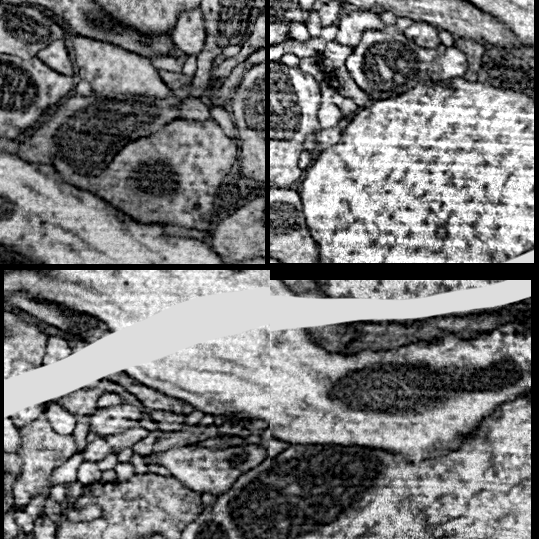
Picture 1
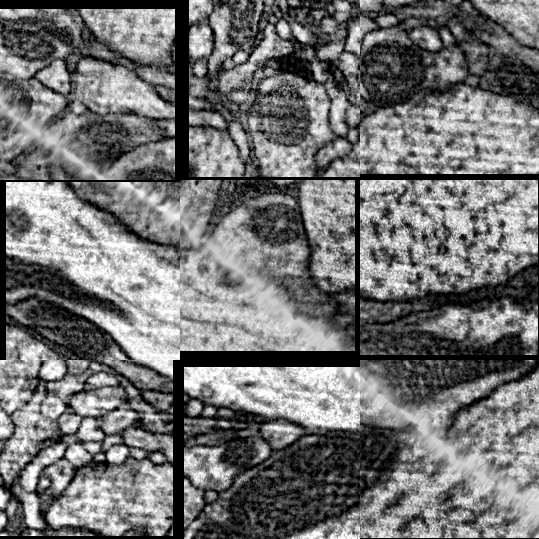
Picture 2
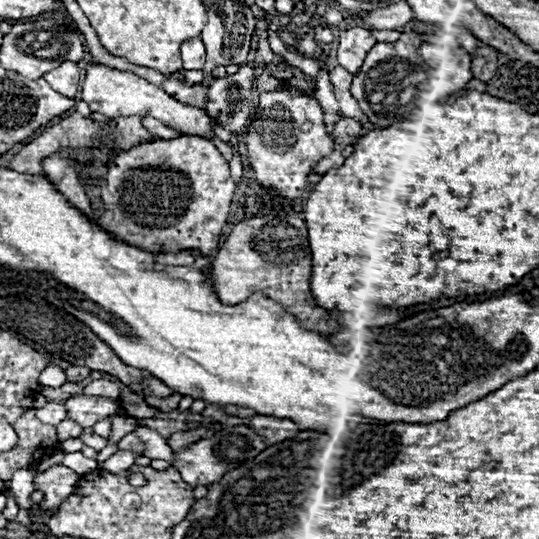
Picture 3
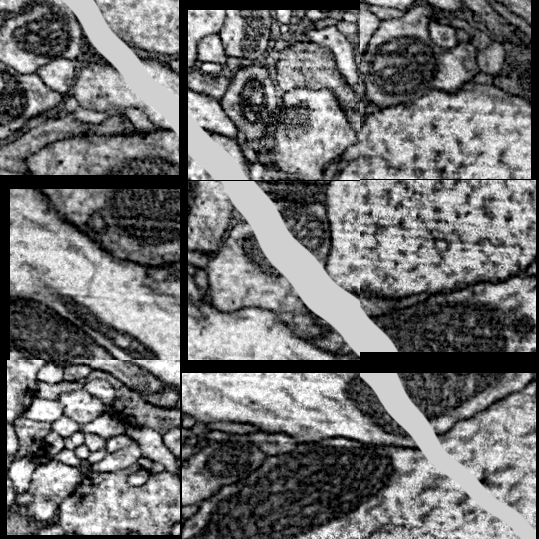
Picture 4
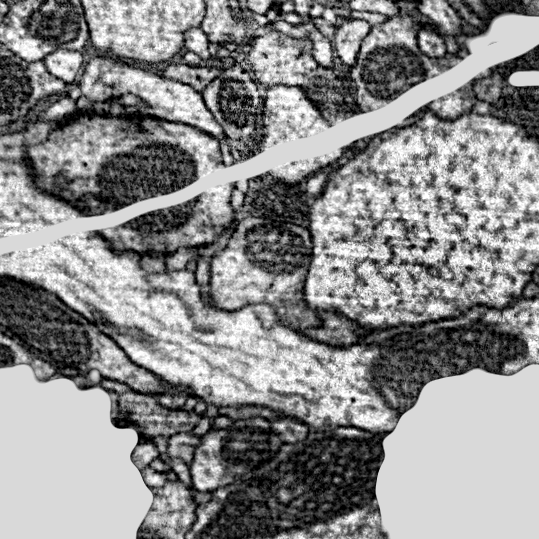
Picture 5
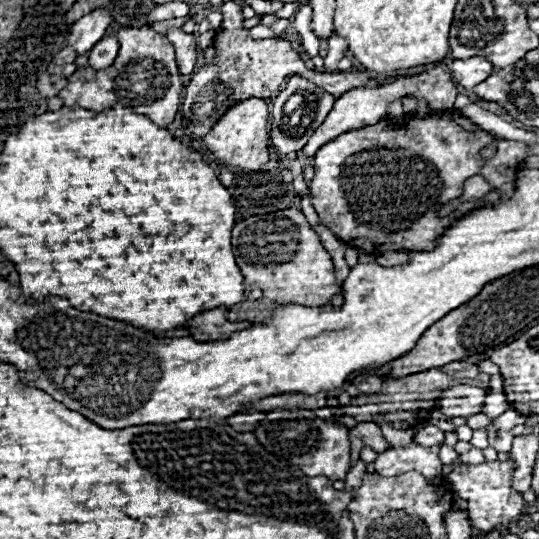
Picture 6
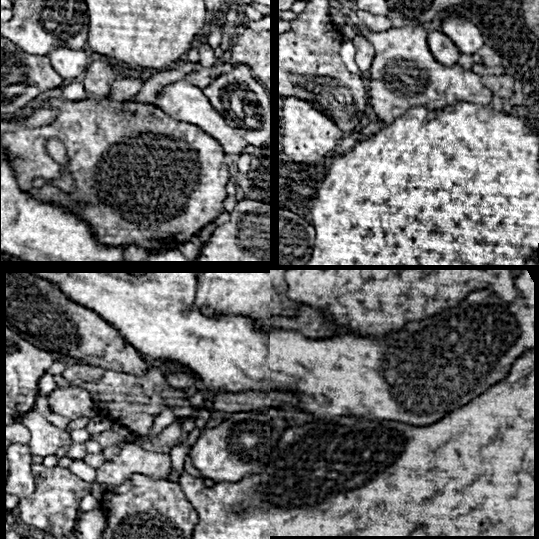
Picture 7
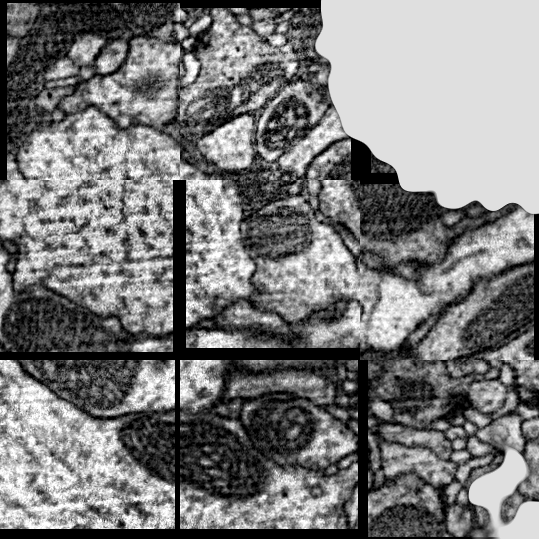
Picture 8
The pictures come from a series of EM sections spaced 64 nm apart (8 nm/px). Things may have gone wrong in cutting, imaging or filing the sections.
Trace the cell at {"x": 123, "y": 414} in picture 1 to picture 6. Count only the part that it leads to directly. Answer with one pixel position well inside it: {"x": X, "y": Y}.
{"x": 464, "y": 402}

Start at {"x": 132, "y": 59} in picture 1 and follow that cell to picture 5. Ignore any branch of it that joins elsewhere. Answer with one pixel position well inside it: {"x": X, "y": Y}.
{"x": 104, "y": 79}

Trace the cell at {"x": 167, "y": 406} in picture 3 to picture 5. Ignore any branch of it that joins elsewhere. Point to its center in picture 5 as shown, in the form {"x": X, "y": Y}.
{"x": 175, "y": 398}

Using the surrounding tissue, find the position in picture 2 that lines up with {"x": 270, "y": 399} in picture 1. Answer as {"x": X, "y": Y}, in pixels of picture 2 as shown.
{"x": 283, "y": 383}

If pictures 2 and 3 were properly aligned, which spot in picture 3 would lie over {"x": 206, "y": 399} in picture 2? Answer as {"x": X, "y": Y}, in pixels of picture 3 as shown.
{"x": 196, "y": 395}

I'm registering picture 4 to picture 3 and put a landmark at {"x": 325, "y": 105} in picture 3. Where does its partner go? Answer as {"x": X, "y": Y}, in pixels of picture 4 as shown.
{"x": 347, "y": 96}

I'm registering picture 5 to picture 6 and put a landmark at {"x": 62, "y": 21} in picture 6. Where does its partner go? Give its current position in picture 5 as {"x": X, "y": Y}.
{"x": 472, "y": 12}

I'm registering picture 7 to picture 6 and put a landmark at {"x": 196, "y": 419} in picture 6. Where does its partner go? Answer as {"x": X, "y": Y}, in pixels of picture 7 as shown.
{"x": 336, "y": 415}

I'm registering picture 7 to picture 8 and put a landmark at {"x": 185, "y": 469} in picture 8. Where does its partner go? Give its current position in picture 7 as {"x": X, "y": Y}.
{"x": 345, "y": 475}

